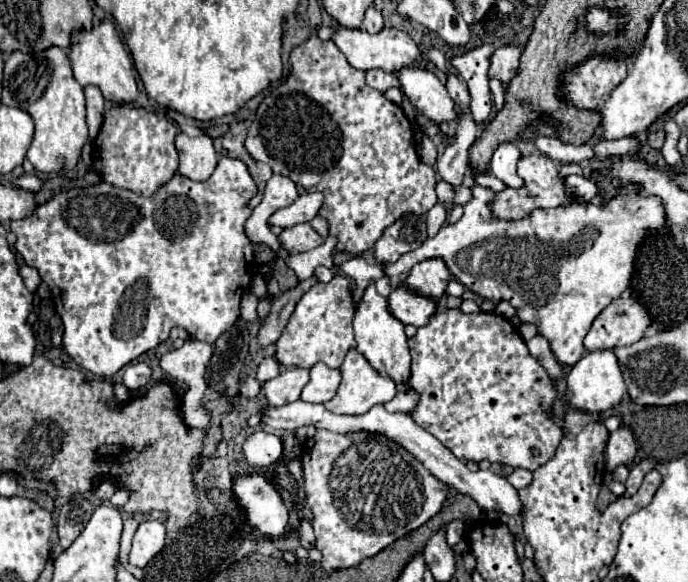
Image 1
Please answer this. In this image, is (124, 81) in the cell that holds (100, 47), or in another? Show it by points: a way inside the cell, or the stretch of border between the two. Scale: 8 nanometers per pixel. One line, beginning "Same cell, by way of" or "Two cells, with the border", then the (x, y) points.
Same cell, by way of (108, 61), (122, 73)

